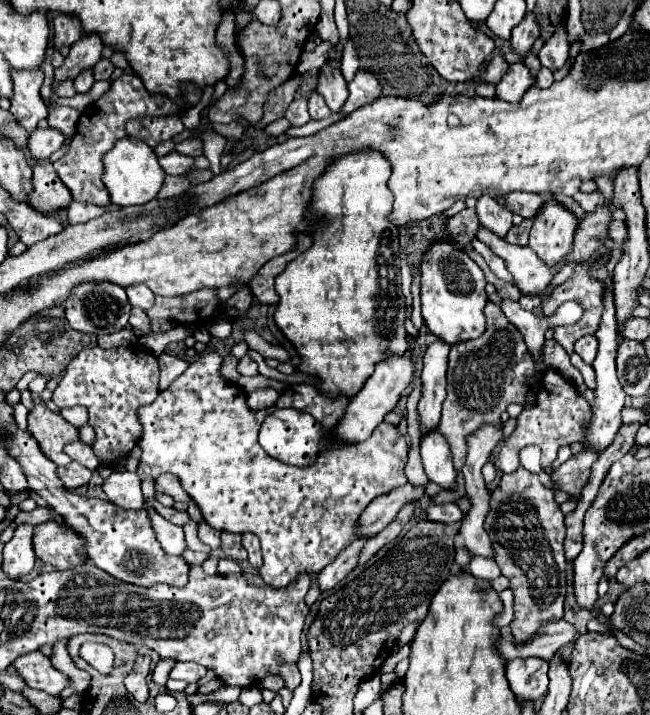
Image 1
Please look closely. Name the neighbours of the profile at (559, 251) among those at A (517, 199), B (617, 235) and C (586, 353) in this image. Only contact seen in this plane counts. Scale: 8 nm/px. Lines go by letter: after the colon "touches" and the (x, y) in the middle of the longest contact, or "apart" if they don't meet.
A: touches (540, 208)
B: apart
C: apart

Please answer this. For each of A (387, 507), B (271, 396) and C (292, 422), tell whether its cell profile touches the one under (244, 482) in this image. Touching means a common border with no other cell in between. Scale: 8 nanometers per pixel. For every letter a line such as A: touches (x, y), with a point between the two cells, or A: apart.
A: touches (372, 501)
B: touches (261, 409)
C: touches (281, 460)

